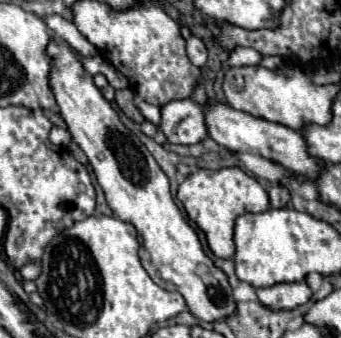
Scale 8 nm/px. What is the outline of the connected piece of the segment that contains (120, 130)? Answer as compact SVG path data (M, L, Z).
M53 40L47 54L53 58L49 84L57 98L59 112L67 122L73 140L87 154L109 208L117 218L135 226L141 244L139 258L151 280L165 290L177 290L185 298L191 314L199 320L221 322L233 316L237 312L233 288L225 272L219 270L203 252L195 228L189 226L173 202L169 180L155 158L139 142L139 138L123 126L113 106L101 96L99 88L93 84L93 78L85 74L81 62L65 42Z

